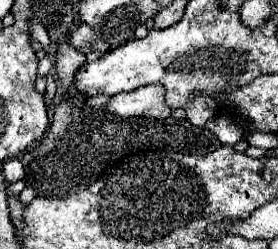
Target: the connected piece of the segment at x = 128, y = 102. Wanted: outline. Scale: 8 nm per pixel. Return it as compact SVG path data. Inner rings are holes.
M148 84L130 94L112 96L104 110L120 118L168 118L170 108L164 102L164 94L166 90L162 84Z

